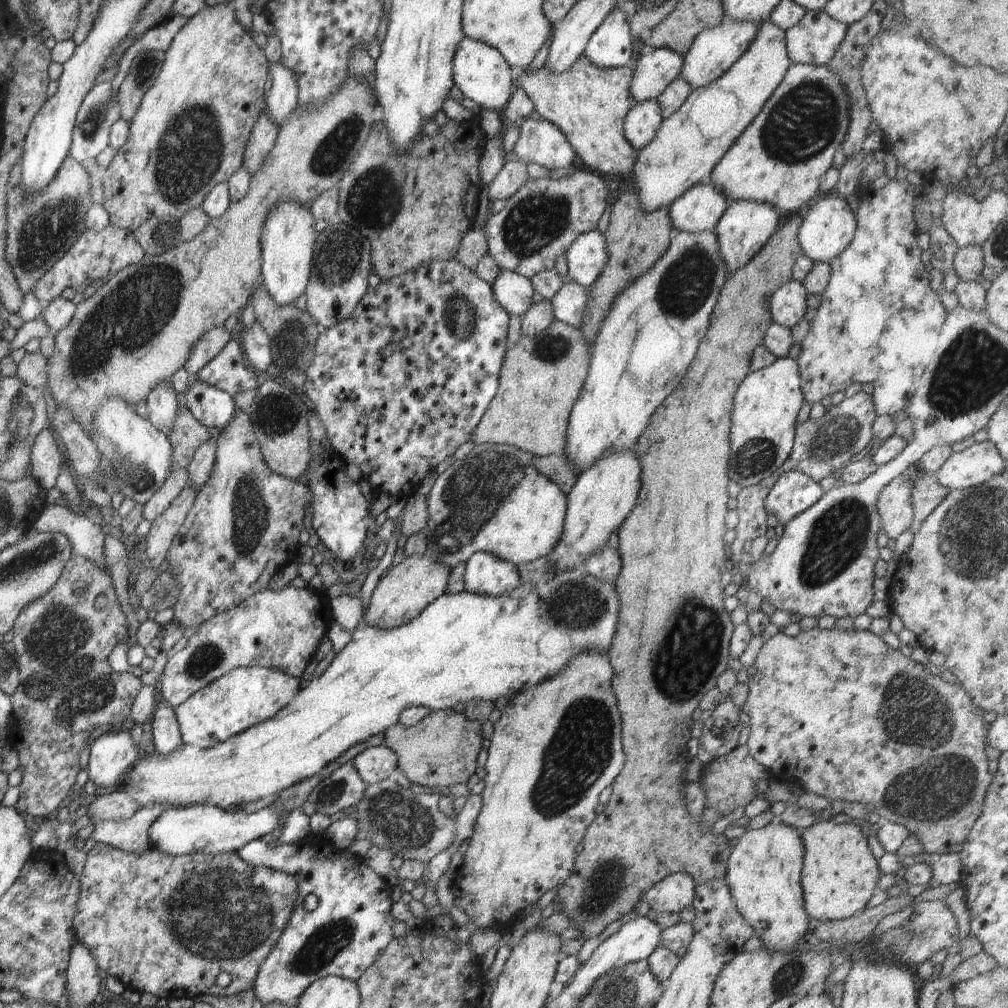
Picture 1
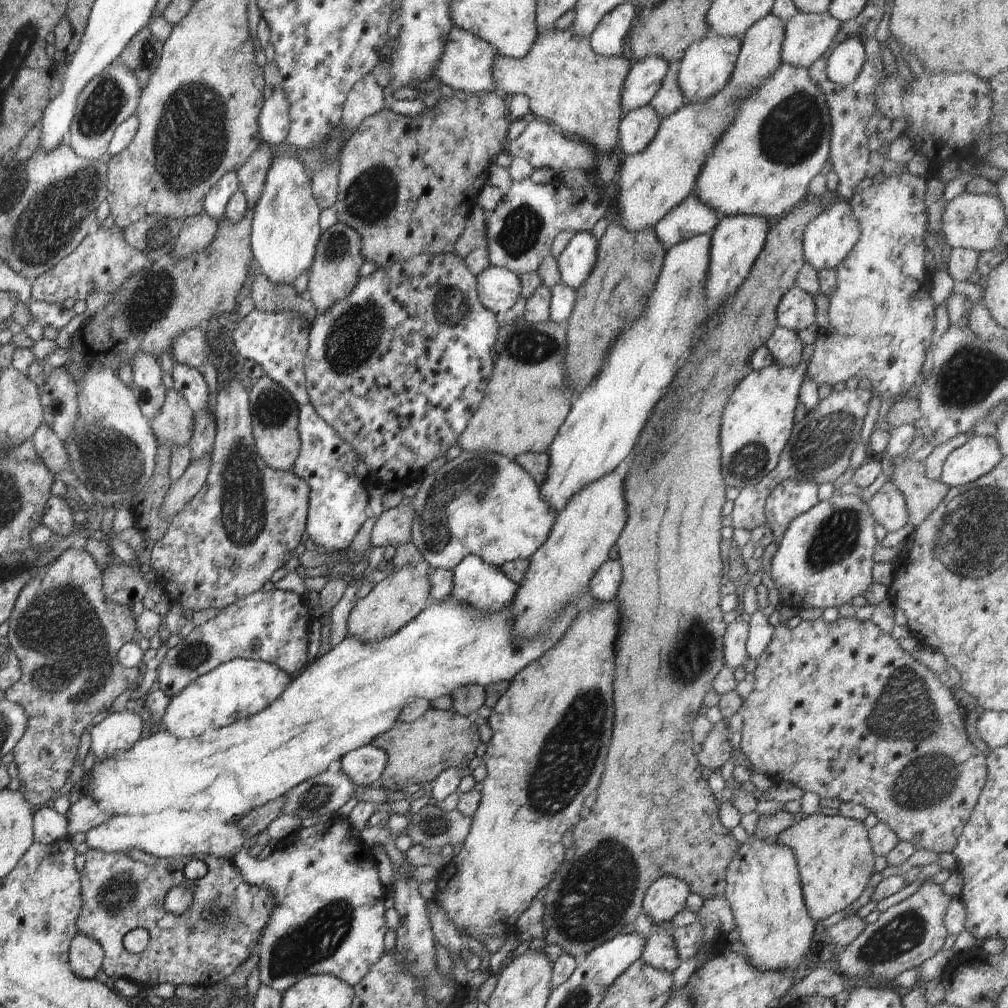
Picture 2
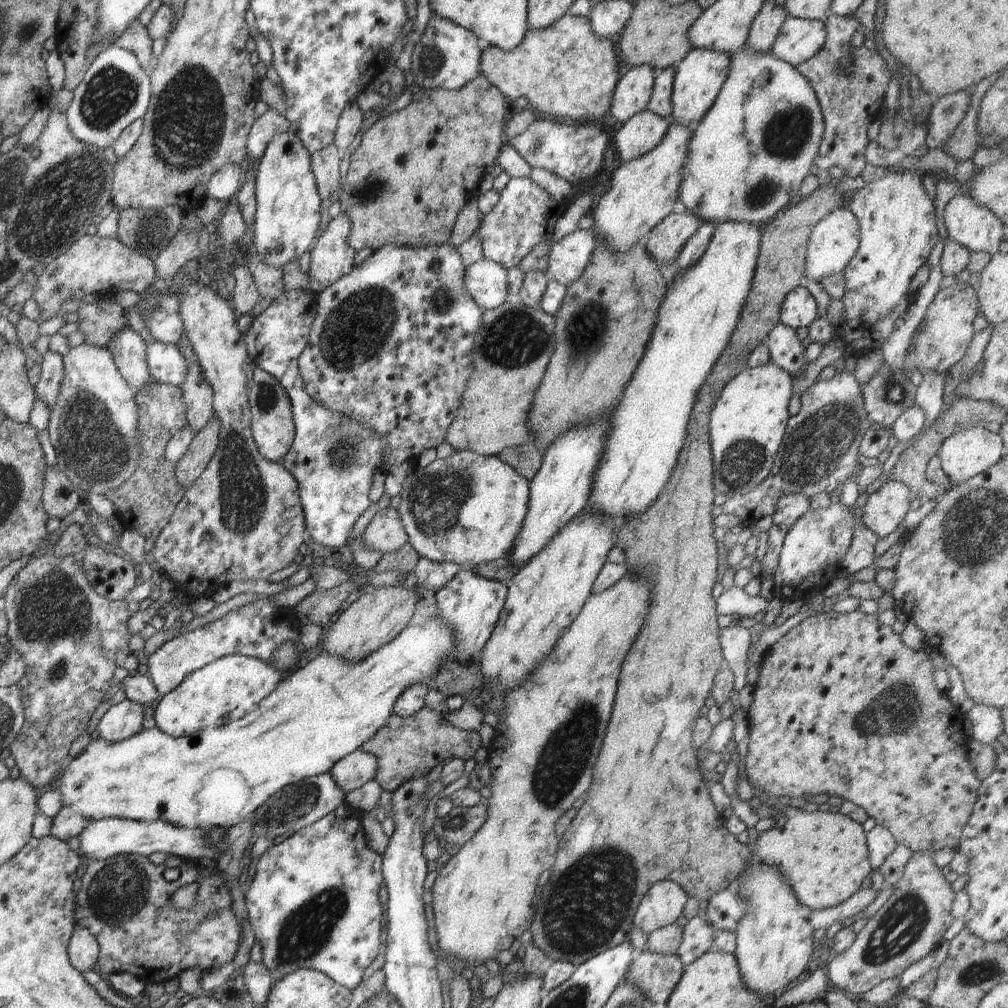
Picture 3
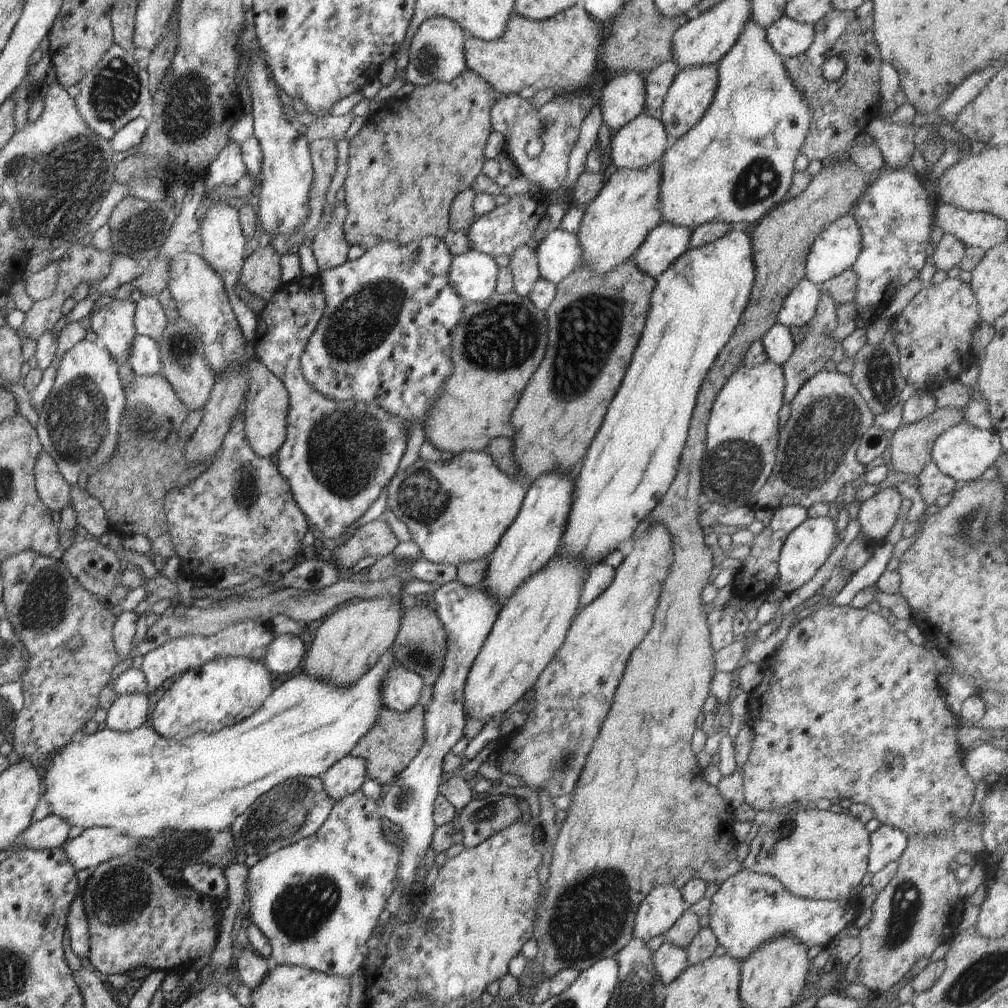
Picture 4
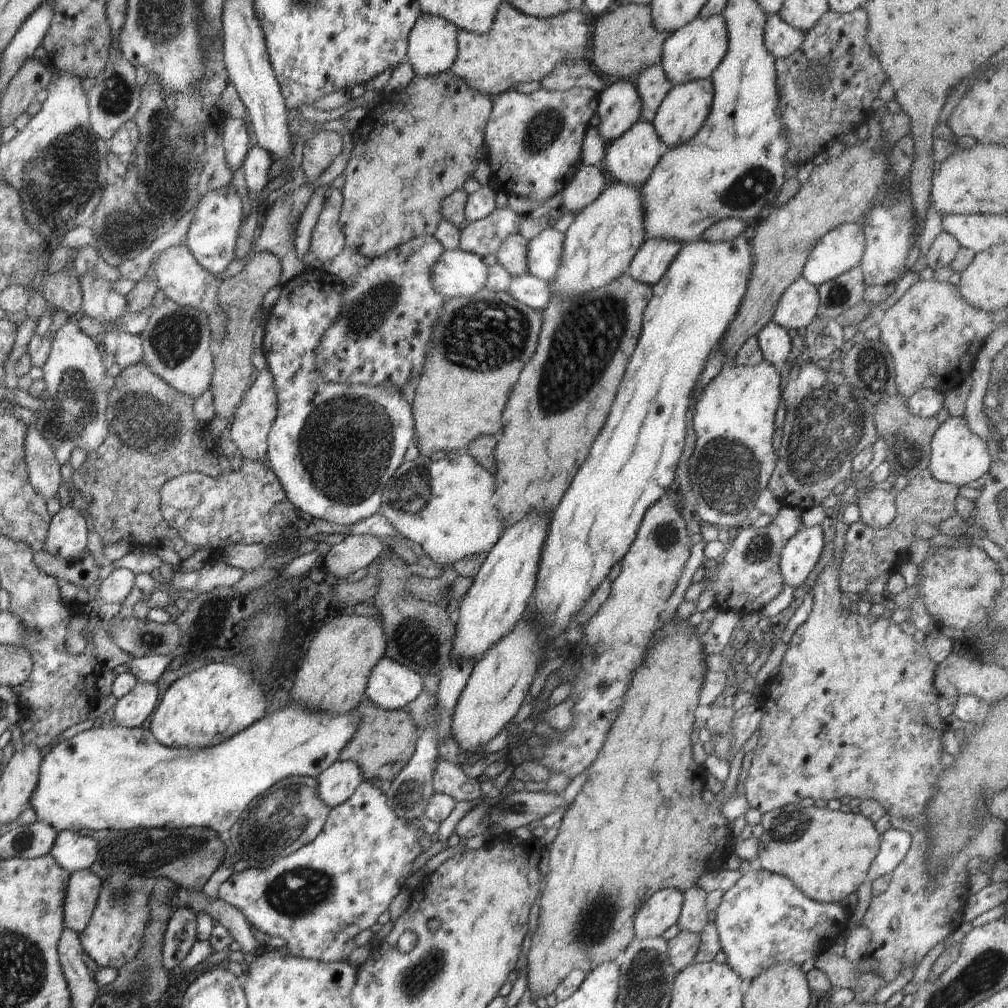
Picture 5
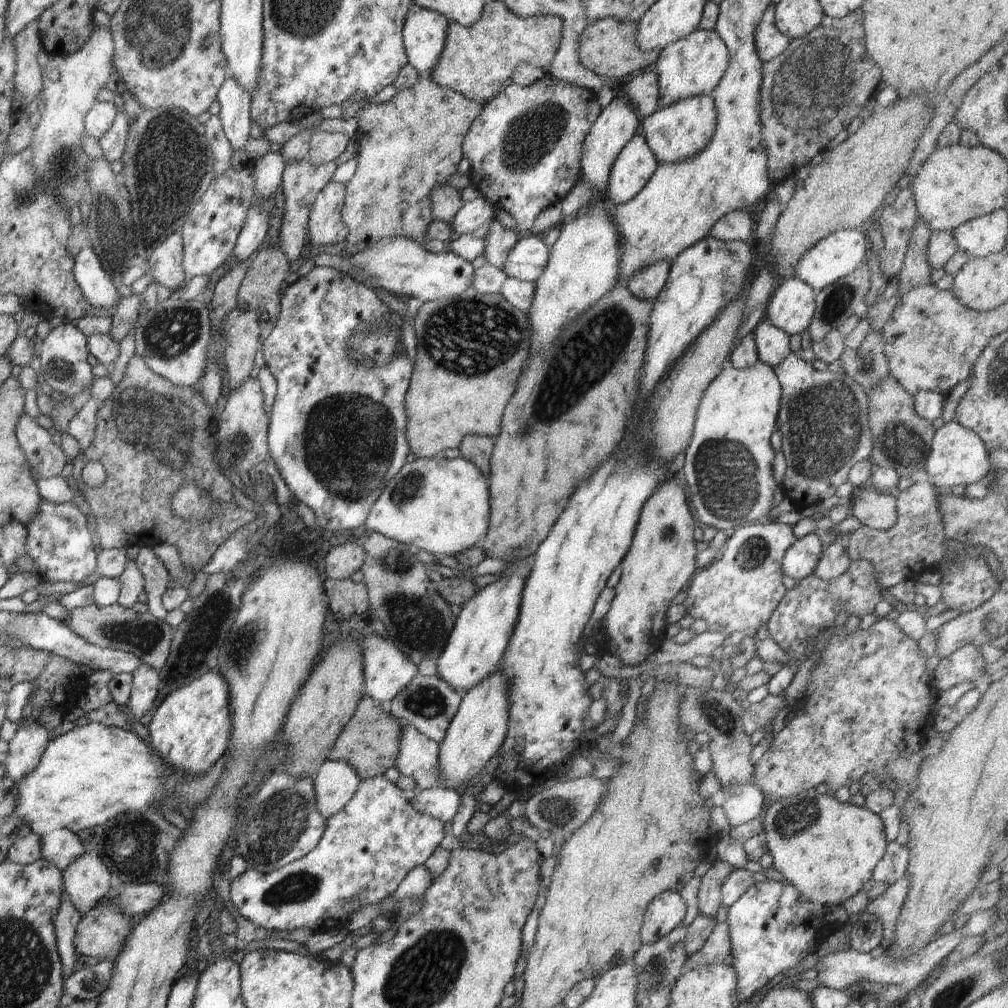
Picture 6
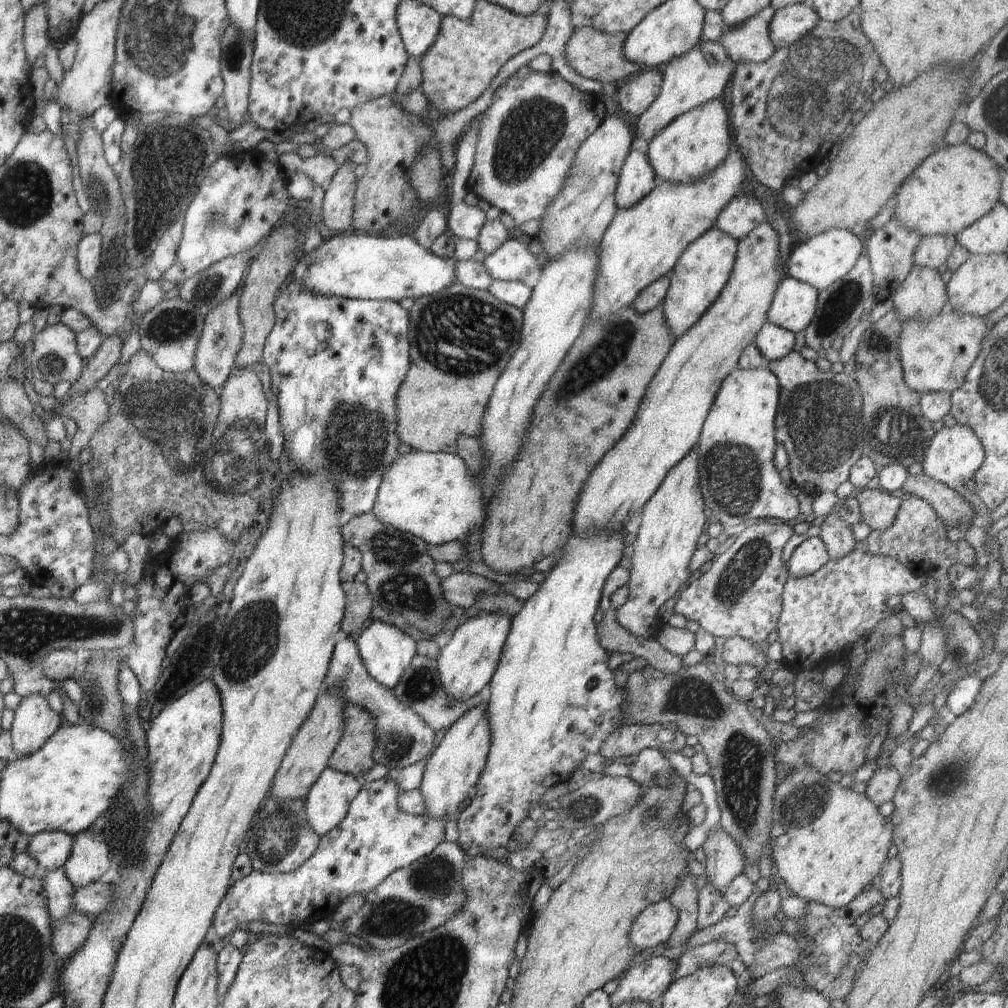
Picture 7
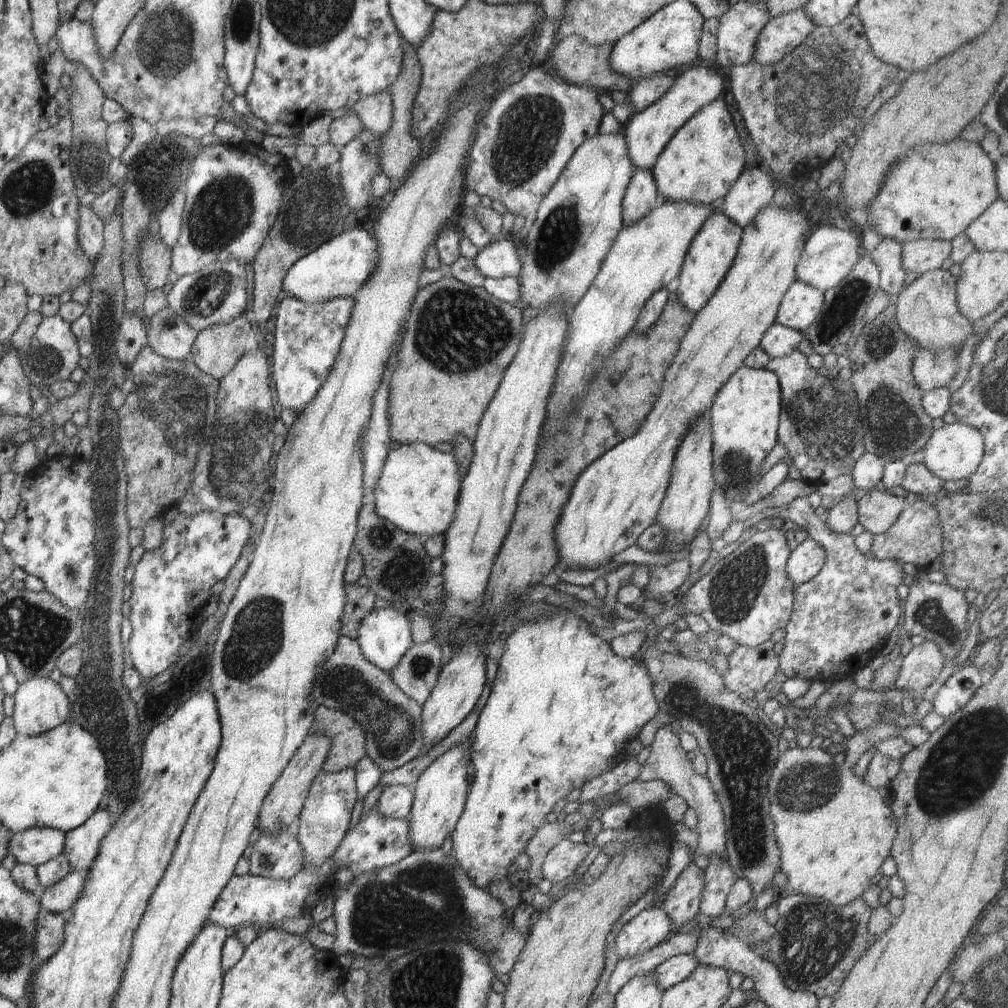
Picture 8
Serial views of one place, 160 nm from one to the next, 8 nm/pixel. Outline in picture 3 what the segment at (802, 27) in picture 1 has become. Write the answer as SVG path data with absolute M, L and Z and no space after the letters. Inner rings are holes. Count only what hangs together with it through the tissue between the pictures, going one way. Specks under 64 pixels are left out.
M788 15L774 40L771 53L793 67L812 58L826 40L823 21L799 19Z

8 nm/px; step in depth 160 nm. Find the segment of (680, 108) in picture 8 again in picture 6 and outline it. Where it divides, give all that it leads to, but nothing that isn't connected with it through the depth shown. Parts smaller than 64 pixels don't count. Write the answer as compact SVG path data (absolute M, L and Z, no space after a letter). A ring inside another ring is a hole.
M698 28L690 32L688 36L674 40L659 52L658 59L653 67L658 76L660 100L658 109L666 108L678 100L698 96L698 94L710 95L712 90L722 80L726 68L728 68L729 53L726 44L715 29L701 30Z

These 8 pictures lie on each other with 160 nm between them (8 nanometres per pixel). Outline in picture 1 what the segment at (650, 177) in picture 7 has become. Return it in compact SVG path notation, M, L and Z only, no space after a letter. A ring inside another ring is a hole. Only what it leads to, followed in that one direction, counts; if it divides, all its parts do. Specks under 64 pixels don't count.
M657 99L634 102L625 116L623 135L635 150L639 151L654 140L663 119Z

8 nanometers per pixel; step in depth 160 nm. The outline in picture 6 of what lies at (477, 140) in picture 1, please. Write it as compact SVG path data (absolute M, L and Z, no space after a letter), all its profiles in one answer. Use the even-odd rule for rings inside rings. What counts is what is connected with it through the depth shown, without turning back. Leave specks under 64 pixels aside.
M417 78L410 88L397 90L392 100L386 103L366 104L356 113L358 132L353 137L358 144L356 162L358 167L350 182L345 184L346 195L341 211L341 220L348 228L344 254L354 256L380 240L396 236L410 238L421 244L425 241L428 226L433 219L431 194L434 188L448 183L457 173L464 158L463 142L470 126L478 119L484 104L468 100L452 88L438 86L432 78Z

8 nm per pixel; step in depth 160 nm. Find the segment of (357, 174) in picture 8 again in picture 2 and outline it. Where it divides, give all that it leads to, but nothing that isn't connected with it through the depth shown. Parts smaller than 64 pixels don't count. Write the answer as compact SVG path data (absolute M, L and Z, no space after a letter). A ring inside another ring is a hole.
M338 221L322 231L316 252L309 268L308 298L318 313L325 313L338 300L342 300L357 285L359 270L364 262L361 253L361 238L358 232Z

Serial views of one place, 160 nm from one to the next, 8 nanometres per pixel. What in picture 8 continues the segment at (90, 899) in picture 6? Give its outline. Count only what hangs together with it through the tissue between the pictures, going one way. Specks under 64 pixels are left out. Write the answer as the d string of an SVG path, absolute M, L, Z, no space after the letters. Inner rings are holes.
M98 809L82 826L65 834L64 854L74 872L84 876L90 871L94 858L98 856L102 838L105 838L112 826L110 814Z

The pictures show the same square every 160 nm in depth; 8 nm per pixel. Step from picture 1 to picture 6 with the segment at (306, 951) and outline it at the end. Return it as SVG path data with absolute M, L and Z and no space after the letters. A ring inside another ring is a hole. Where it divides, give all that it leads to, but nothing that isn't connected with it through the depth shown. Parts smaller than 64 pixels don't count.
M384 775L361 780L357 792L352 796L352 800L350 800L340 812L336 812L334 816L330 816L330 818L326 819L326 830L324 830L320 842L316 844L316 848L314 848L312 852L291 864L282 866L279 870L270 873L257 872L252 868L247 869L241 876L231 880L230 904L238 908L238 913L240 913L246 920L252 922L256 927L262 927L268 931L294 931L302 928L302 930L310 930L310 932L313 932L313 930L320 928L323 924L326 924L326 922L346 922L344 925L346 926L346 924L350 922L350 916L357 910L360 910L360 908L370 904L380 904L381 902L384 902L386 898L392 897L398 889L398 886L402 883L402 880L404 880L415 867L423 866L430 859L434 850L439 848L440 843L444 840L444 825L445 824L440 820L416 812L396 783L386 780Z

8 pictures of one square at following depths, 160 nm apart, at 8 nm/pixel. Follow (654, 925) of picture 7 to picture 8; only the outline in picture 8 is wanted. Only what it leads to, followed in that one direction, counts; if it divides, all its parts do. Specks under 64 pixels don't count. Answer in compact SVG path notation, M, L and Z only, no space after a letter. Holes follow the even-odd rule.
M654 908L634 916L616 936L618 956L632 958L665 943L673 932L673 923L663 908Z

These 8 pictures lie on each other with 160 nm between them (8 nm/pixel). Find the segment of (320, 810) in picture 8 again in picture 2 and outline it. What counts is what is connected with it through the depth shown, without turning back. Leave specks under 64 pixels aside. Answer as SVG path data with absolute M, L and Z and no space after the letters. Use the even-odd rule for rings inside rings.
M366 745L340 759L341 771L362 787L374 786L385 771L388 757L384 750Z

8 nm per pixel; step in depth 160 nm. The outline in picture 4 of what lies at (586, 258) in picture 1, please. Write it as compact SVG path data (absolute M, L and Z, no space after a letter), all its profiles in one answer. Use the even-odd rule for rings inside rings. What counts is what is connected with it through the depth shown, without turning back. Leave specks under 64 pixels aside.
M560 228L550 231L535 251L541 278L555 285L581 266L582 249L577 236Z

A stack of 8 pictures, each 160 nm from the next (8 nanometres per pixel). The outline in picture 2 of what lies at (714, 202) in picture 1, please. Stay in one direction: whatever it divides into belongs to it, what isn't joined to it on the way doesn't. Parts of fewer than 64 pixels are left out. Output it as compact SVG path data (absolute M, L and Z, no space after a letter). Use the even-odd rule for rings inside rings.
M690 193L654 226L656 238L667 251L696 235L710 235L717 225L718 212Z

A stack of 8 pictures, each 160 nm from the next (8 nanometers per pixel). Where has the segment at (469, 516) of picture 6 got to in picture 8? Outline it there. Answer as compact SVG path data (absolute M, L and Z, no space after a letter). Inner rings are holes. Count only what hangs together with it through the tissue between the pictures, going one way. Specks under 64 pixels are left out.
M422 442L392 449L374 488L375 512L410 536L446 534L454 522L462 478L453 453L445 454Z

